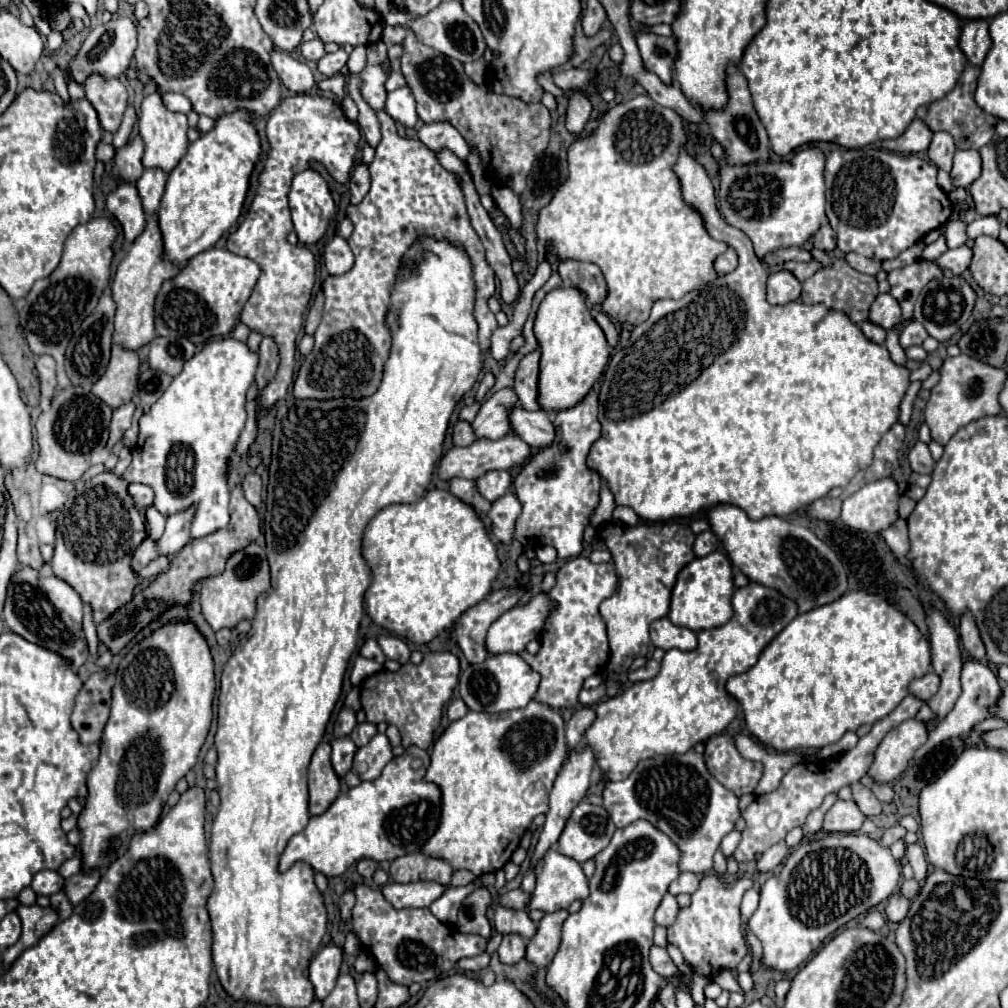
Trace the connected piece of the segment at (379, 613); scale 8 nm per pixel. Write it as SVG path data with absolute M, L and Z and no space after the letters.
M429 490L419 502L391 504L383 508L365 528L363 558L371 570L371 584L365 592L369 618L391 634L415 644L431 642L471 606L479 604L491 590L501 562L487 526L471 506L445 490Z

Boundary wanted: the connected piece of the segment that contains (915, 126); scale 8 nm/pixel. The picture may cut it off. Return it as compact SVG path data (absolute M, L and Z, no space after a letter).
M915 118L909 128L893 140L883 140L883 148L889 152L901 152L901 154L917 154L917 152L925 152L929 142L931 142L933 132L919 122L919 118Z

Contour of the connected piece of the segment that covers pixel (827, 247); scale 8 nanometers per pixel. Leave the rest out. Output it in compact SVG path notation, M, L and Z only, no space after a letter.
M823 222L823 224L821 224L821 228L819 228L817 234L813 236L813 244L815 244L815 248L825 250L825 252L835 250L835 232L833 232L833 228L829 226L829 222Z

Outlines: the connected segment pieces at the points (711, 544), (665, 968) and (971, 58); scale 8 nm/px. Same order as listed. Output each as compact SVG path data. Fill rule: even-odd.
M701 532L697 534L697 540L695 540L695 556L707 556L711 552L715 552L719 548L719 538L713 534L713 532Z
M653 946L649 958L651 958L651 966L653 966L653 970L655 970L661 978L671 980L671 978L679 976L679 968L673 964L673 960L669 958L669 954L667 954L665 948Z
M969 20L967 24L963 24L959 48L965 54L967 62L973 64L973 66L983 64L983 58L987 56L987 50L991 46L987 26L989 26L987 20Z

